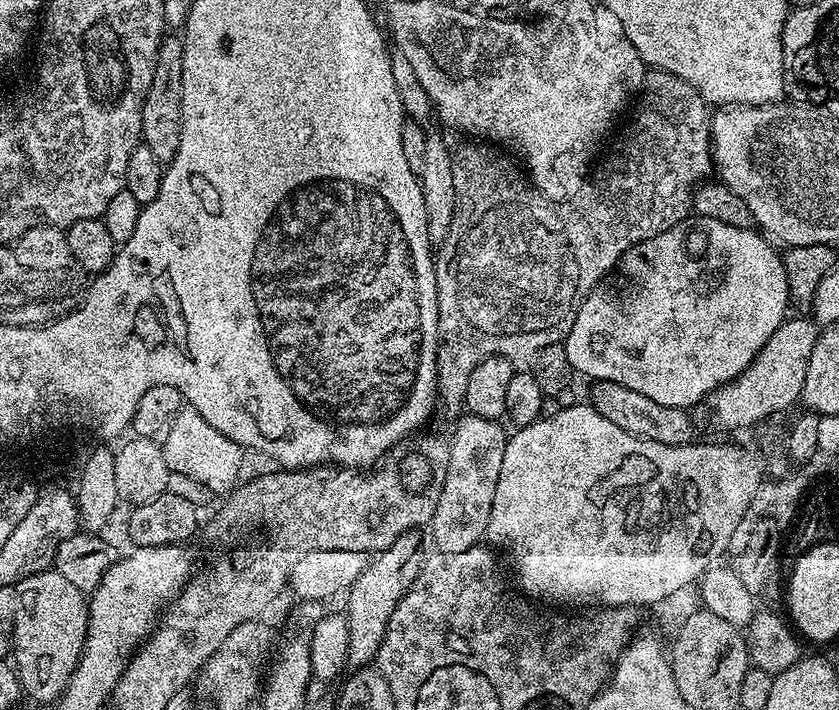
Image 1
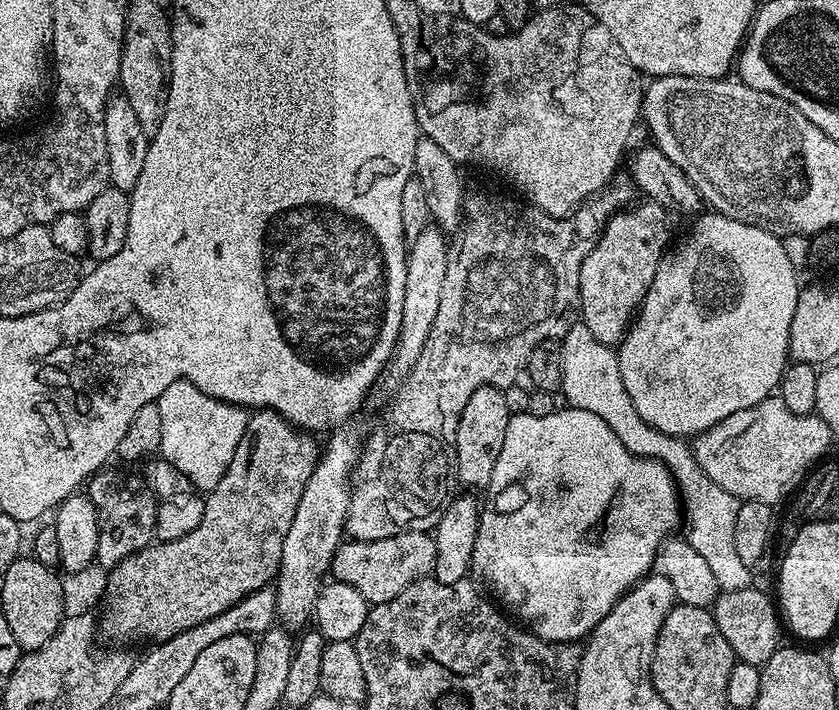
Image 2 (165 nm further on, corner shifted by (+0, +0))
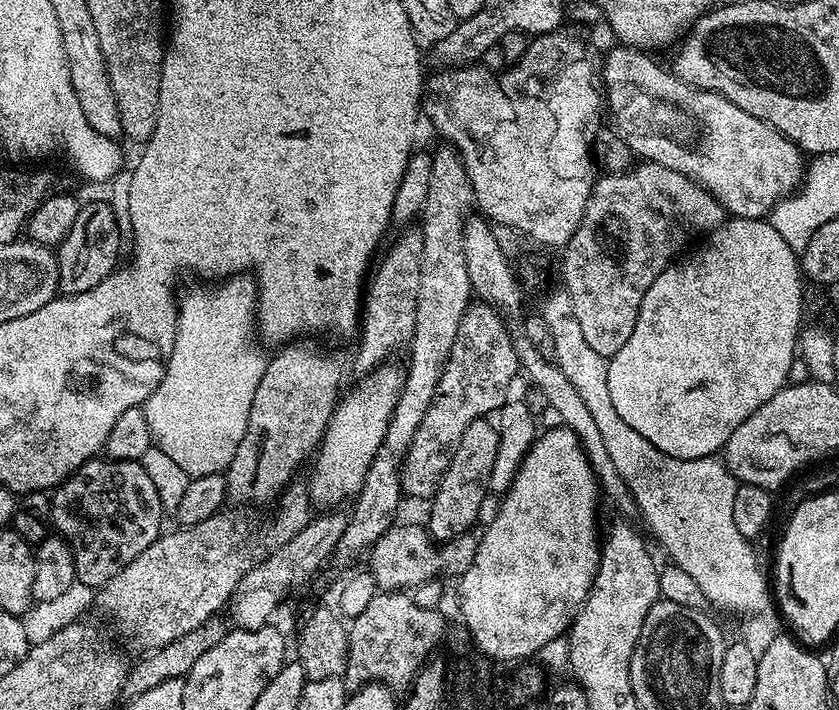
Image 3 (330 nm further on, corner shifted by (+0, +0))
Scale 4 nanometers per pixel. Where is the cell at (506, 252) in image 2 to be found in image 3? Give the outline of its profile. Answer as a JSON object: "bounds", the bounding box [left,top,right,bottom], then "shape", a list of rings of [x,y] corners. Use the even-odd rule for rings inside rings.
{"bounds":[402,302,521,498],"shape":[[[473,302],[468,305],[466,314],[458,326],[458,334],[454,338],[454,346],[448,355],[442,378],[436,387],[434,398],[426,410],[426,418],[422,418],[422,426],[418,426],[418,434],[414,434],[414,442],[410,442],[408,452],[402,465],[402,488],[405,493],[413,492],[416,496],[431,498],[436,495],[440,479],[450,466],[450,458],[454,458],[454,450],[458,450],[458,442],[462,442],[462,434],[466,434],[466,426],[481,418],[491,417],[500,411],[510,399],[508,391],[512,388],[512,379],[521,371],[519,358],[516,357],[512,345],[509,325],[503,315],[491,304]]]}

